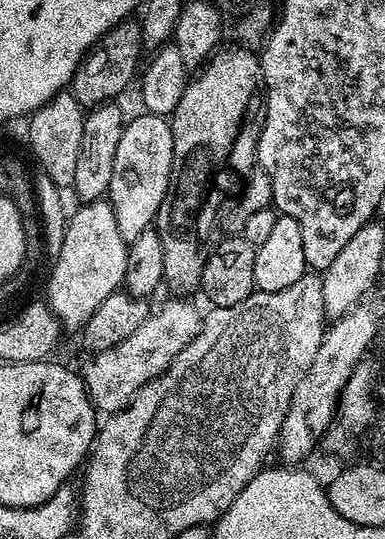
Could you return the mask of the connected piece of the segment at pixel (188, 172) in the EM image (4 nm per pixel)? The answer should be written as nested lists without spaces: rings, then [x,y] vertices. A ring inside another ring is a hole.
[[[220,48],[211,54],[206,65],[198,70],[188,80],[185,91],[181,95],[181,103],[177,103],[177,107],[170,115],[171,130],[173,131],[173,167],[171,168],[171,178],[169,179],[169,191],[165,195],[165,199],[159,208],[159,215],[155,219],[154,228],[161,239],[161,247],[165,250],[165,275],[163,280],[166,288],[171,288],[175,295],[191,295],[201,286],[201,275],[205,271],[205,263],[209,259],[209,255],[215,250],[217,242],[220,240],[221,232],[215,224],[221,221],[225,210],[238,198],[246,180],[250,175],[253,166],[256,164],[257,143],[259,142],[259,133],[263,130],[263,114],[265,112],[265,86],[263,84],[263,63],[258,56],[255,57],[247,49],[226,49]]]

